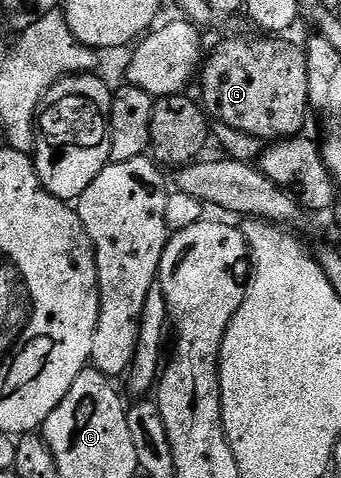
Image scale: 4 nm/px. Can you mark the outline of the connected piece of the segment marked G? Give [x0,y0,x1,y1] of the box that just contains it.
[199,36,311,140]

